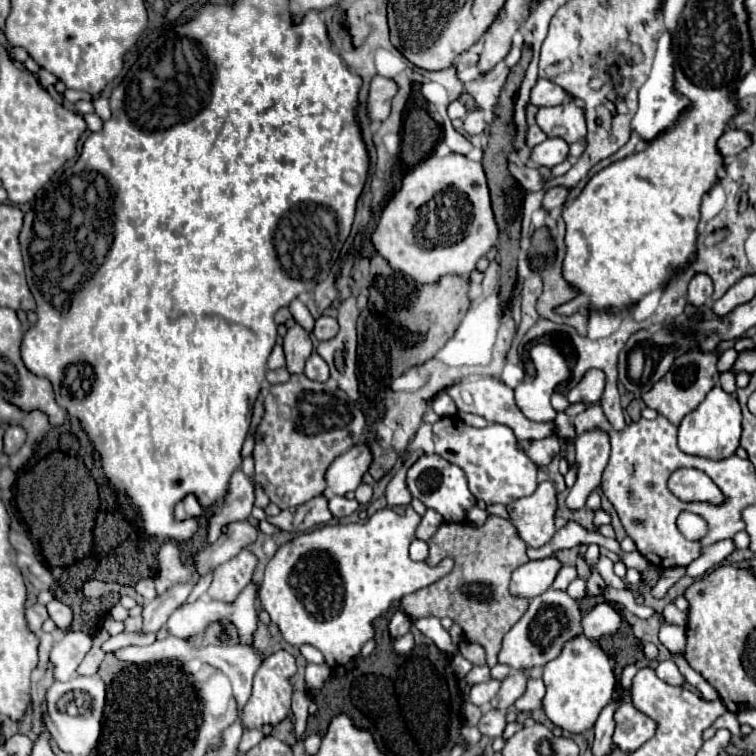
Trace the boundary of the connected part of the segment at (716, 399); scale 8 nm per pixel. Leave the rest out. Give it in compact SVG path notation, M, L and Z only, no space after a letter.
M714 386L708 396L700 402L696 410L684 416L684 420L678 426L678 446L686 454L698 454L706 458L726 458L732 456L734 450L740 444L740 404L734 394L724 392L720 386Z

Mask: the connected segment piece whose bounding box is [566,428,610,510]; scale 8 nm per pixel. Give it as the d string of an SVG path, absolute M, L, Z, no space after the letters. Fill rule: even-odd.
M586 430L576 440L576 462L578 462L578 480L572 486L566 504L572 510L578 510L586 504L588 494L600 484L602 472L610 458L610 436L606 430Z

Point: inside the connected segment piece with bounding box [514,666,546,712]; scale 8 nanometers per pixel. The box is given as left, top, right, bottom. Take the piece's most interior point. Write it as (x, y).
(534, 695)

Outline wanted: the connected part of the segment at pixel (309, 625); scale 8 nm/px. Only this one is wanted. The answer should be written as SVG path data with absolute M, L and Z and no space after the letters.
M410 506L406 508L404 516L384 508L362 524L322 526L280 546L266 566L260 586L260 600L262 606L266 606L272 622L280 628L284 640L294 646L312 644L324 654L328 666L342 666L356 658L362 646L374 638L374 618L386 612L392 602L434 584L440 576L452 570L452 562L442 562L440 566L430 568L426 562L410 560L408 546L414 540L414 530L420 520L422 518Z

